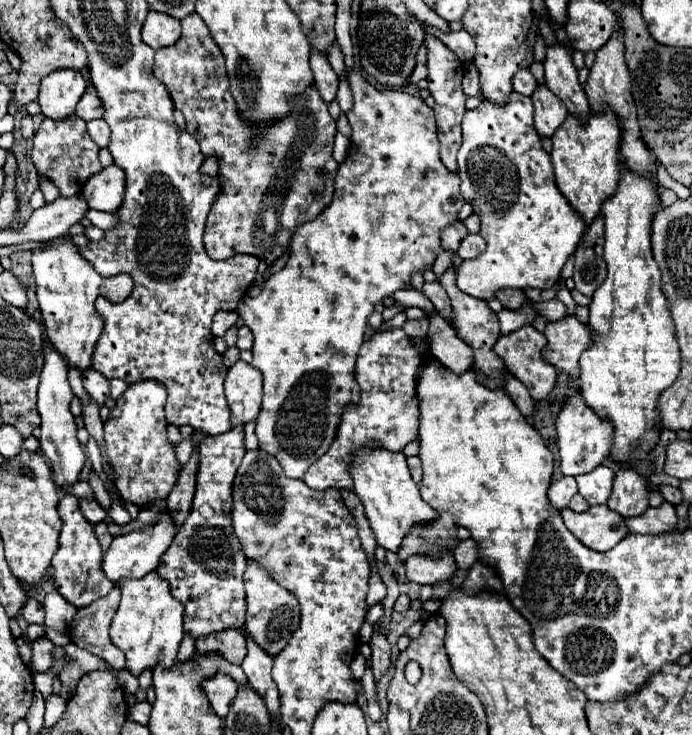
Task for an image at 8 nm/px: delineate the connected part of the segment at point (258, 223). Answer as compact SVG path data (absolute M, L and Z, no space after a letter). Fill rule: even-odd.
M190 13L182 19L182 37L174 45L156 51L154 73L168 87L174 107L182 111L186 119L186 131L200 143L202 153L206 157L216 157L220 165L220 193L212 203L204 229L204 247L208 257L228 259L236 253L250 253L266 259L268 265L272 265L282 253L286 253L288 241L294 235L296 227L302 225L302 221L318 215L314 207L316 203L312 201L322 201L322 197L328 199L330 195L330 187L322 187L322 193L318 193L318 185L328 183L328 175L332 177L338 169L338 163L332 157L332 143L336 133L332 133L334 119L328 113L328 103L320 97L316 85L310 85L304 93L288 99L292 111L286 117L264 125L252 125L240 115L230 93L230 79L222 51L196 13Z

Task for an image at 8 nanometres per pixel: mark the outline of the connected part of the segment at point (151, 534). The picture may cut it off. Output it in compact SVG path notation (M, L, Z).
M168 515L160 517L160 521L156 523L156 527L146 529L146 531L130 531L126 535L118 535L114 537L110 549L106 551L104 559L102 559L102 571L104 575L116 583L120 579L140 579L146 573L154 571L158 567L158 559L164 553L164 549L168 549L168 545L172 543L172 537L176 535L176 529L172 529L172 525L168 525Z

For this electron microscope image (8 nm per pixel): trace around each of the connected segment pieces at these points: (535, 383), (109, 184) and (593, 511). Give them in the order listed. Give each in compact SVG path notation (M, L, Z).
M524 325L524 327L520 327L520 329L516 329L516 331L508 333L508 335L500 335L498 341L496 341L496 345L494 345L494 351L496 351L496 355L504 361L506 369L508 369L516 379L520 379L520 381L526 385L528 393L530 393L532 399L536 399L536 401L546 399L548 393L552 391L554 383L556 383L556 369L554 369L552 365L548 365L548 363L540 357L540 349L542 349L544 345L546 345L546 337L544 337L540 331L536 331L532 325Z
M108 165L94 177L90 177L82 189L90 209L118 211L124 199L124 171L118 165Z
M606 505L590 507L584 513L564 509L562 519L570 533L594 551L608 551L628 535L628 527L620 513Z

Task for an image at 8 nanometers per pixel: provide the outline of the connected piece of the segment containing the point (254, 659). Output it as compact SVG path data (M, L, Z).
M246 633L246 647L248 647L248 655L242 661L242 669L248 677L248 683L252 683L252 687L264 697L270 715L280 719L278 689L276 689L276 683L272 681L272 675L270 675L274 657L264 653L264 649L248 633Z

